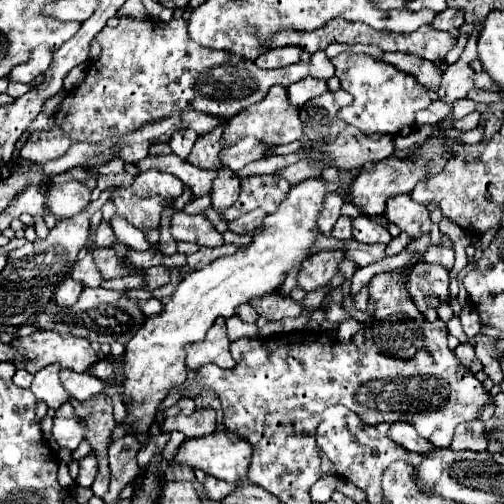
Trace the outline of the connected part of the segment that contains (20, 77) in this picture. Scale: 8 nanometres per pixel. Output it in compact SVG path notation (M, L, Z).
M38 46L32 52L32 58L24 66L16 66L12 74L8 74L8 82L32 82L38 74L44 74L52 62L52 52L46 46Z

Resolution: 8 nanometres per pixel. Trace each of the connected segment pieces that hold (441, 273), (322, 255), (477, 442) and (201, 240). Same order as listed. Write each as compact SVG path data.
M418 262L404 282L412 302L420 312L426 312L428 308L438 308L448 302L448 270L436 264L424 264Z
M322 250L312 254L308 262L298 272L298 288L304 292L314 292L326 288L330 280L340 272L340 262L348 260L346 250Z
M476 420L476 422L468 422L468 424L456 428L450 448L480 452L480 450L486 450L486 444L488 444L488 440L486 440L484 424L482 424L482 420Z
M178 210L172 218L172 236L174 240L194 242L198 246L222 246L222 234L214 228L214 224L204 214L186 214Z

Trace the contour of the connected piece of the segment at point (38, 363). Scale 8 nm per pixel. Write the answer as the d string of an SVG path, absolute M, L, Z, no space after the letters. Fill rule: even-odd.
M50 330L48 332L34 332L34 334L24 336L24 338L16 338L12 342L12 346L18 346L18 350L26 356L26 358L20 358L20 362L14 362L14 364L18 368L26 368L28 372L36 372L36 370L50 366L50 364L60 364L62 368L70 368L74 372L88 372L100 360L86 338L76 338L72 334L56 334L56 332L50 332Z

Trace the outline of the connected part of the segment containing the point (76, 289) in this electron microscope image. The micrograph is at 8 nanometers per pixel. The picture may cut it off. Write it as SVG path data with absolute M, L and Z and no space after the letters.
M72 278L64 280L56 292L54 292L54 300L60 304L60 306L72 306L76 300L78 300L78 294L82 292L82 286L80 282L74 282Z

